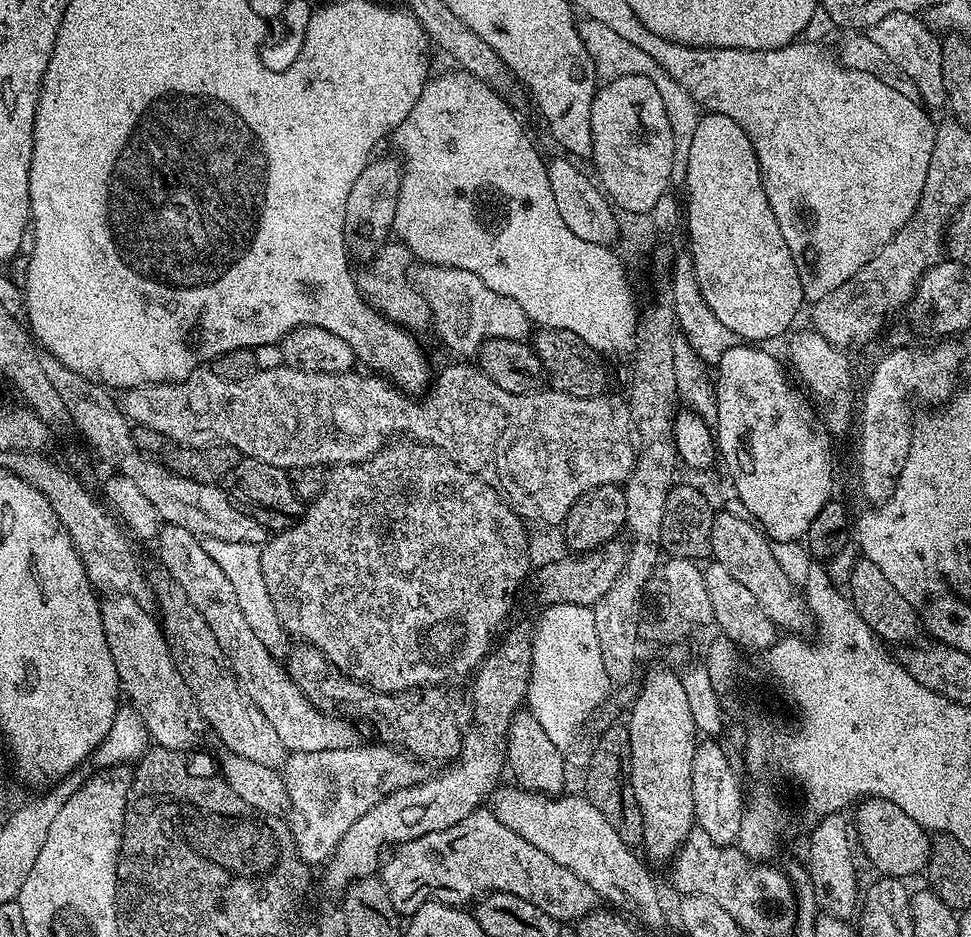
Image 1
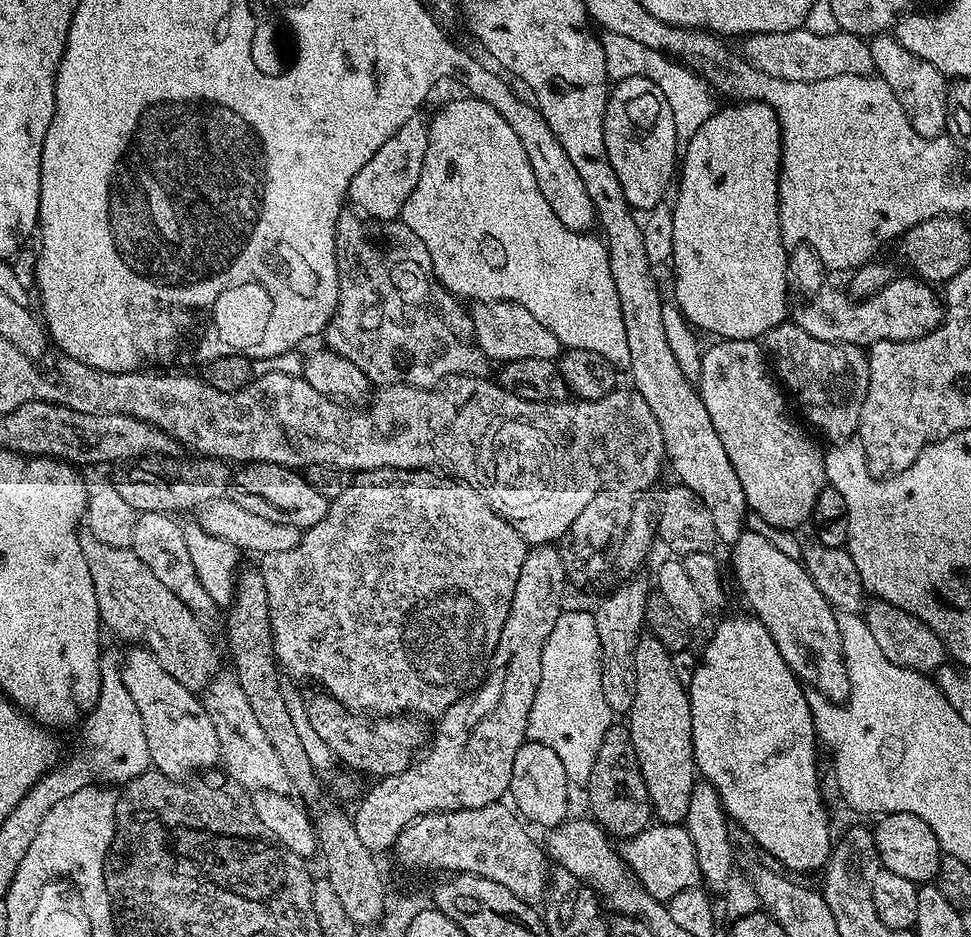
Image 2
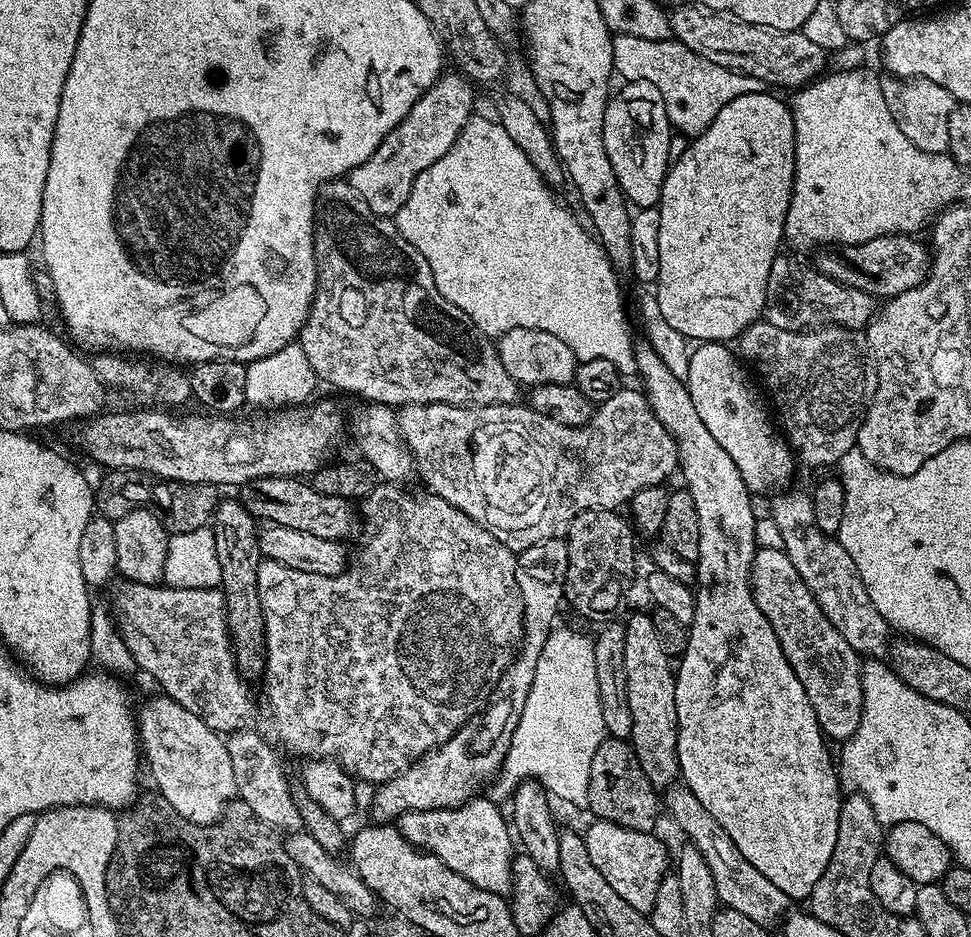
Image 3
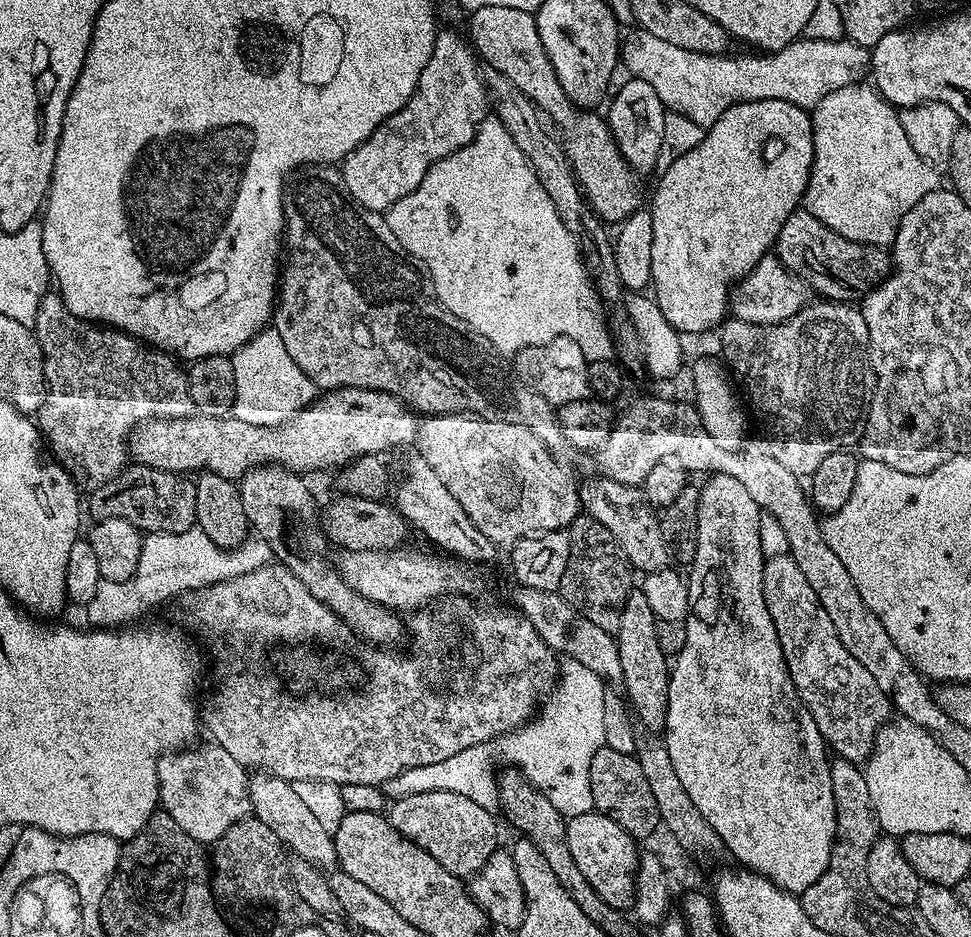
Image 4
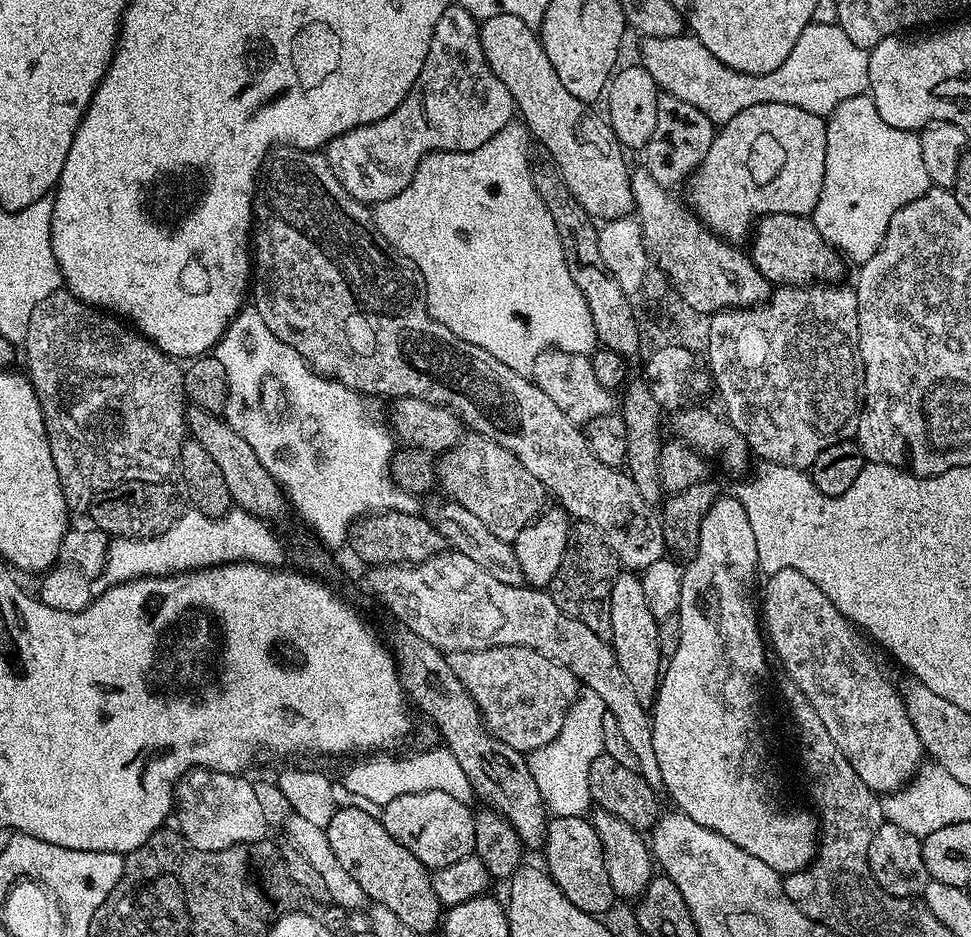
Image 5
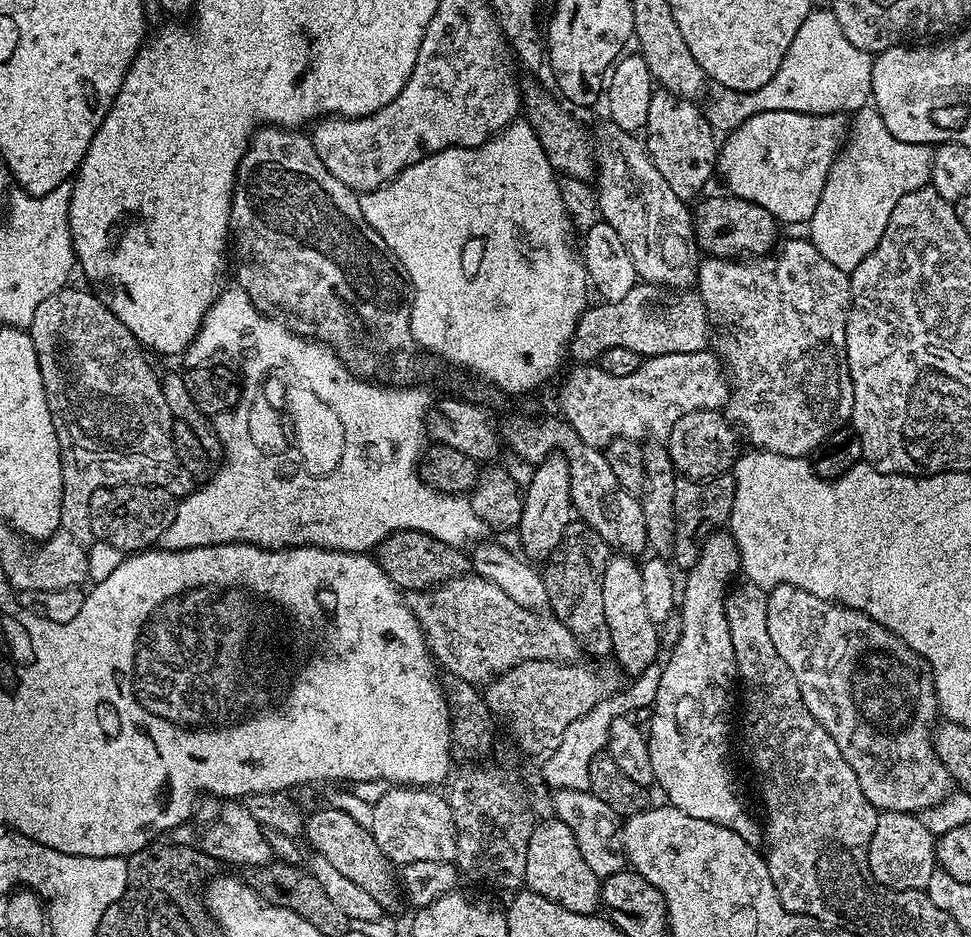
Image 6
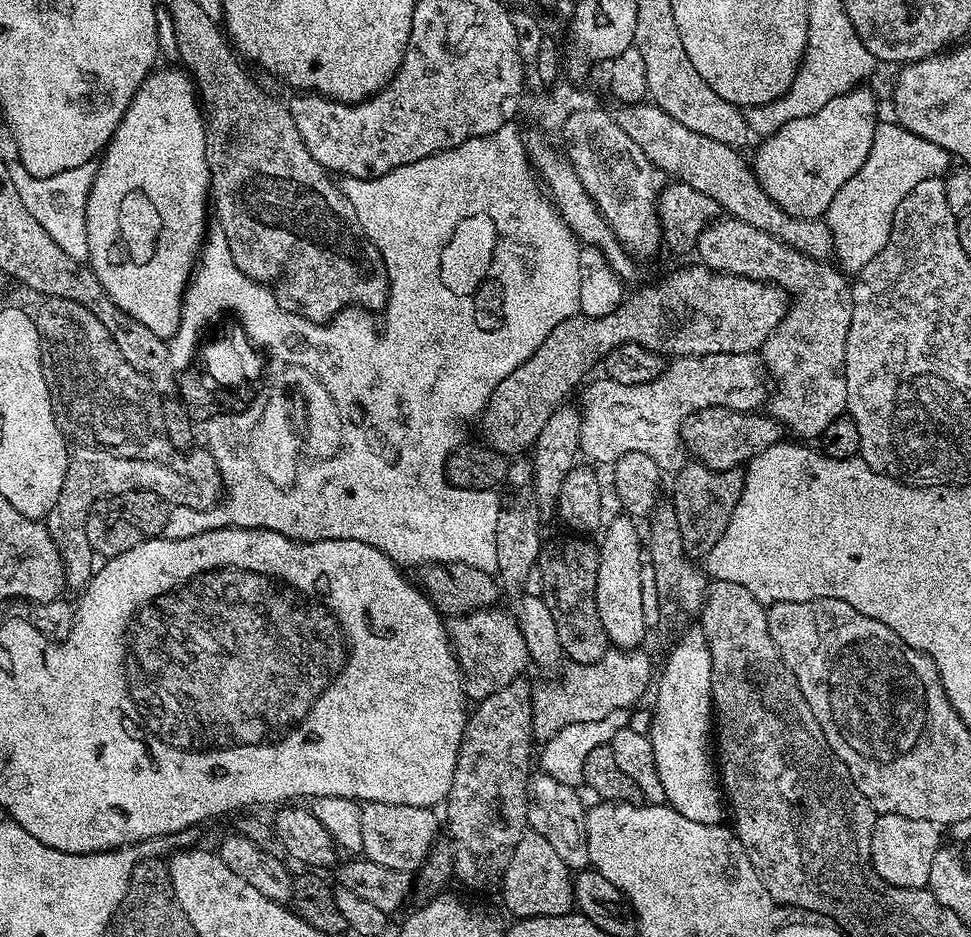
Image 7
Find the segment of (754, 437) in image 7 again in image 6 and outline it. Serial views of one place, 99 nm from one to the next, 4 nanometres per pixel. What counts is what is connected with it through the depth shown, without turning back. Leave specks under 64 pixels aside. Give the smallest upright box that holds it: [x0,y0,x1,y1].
[666,408,742,480]

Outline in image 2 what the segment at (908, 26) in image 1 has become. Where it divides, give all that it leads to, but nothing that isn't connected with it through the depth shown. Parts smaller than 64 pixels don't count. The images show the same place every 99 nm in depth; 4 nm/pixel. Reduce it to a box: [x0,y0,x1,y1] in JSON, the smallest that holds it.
[871,34,949,140]

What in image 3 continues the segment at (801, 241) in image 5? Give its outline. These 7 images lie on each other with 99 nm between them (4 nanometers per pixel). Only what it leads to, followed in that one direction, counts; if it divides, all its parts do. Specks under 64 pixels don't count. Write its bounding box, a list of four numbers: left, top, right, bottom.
[819,234,930,298]

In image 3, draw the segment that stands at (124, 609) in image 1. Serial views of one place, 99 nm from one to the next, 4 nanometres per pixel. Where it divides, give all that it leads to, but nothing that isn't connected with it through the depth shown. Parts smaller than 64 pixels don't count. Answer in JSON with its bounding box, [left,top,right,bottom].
[138,694,237,824]

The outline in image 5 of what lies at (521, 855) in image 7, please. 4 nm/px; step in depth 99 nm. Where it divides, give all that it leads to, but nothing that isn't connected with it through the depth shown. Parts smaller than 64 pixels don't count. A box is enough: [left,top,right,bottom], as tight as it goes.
[542,816,618,918]

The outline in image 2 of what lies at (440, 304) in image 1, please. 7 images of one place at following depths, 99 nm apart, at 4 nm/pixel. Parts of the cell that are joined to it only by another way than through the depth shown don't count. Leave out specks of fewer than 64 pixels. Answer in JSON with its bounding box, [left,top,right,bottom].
[470,300,562,362]

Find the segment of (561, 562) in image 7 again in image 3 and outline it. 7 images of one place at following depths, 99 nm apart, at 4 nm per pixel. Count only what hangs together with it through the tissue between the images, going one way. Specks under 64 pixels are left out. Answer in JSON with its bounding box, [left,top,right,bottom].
[564,508,637,616]

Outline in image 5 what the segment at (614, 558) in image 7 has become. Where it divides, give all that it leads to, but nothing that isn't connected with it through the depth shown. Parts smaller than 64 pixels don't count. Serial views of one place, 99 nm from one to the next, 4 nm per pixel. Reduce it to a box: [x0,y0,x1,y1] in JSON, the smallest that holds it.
[606,570,662,705]

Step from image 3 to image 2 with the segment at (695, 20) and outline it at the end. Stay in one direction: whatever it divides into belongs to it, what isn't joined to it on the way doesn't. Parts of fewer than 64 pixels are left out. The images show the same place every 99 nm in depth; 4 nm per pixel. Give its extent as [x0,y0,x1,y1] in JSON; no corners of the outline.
[742,27,875,81]

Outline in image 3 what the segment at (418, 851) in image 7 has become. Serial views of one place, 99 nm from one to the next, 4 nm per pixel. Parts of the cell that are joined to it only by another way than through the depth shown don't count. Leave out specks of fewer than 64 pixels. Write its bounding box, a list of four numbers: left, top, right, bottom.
[398,798,514,897]

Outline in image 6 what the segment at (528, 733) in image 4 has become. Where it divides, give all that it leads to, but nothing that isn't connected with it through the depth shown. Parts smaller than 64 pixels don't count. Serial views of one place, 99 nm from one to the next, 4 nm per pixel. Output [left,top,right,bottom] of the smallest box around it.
[544,663,663,792]

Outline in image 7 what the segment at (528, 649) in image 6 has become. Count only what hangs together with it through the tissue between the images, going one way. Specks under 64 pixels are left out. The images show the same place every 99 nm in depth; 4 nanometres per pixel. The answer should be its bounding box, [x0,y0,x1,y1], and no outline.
[450,606,530,702]

